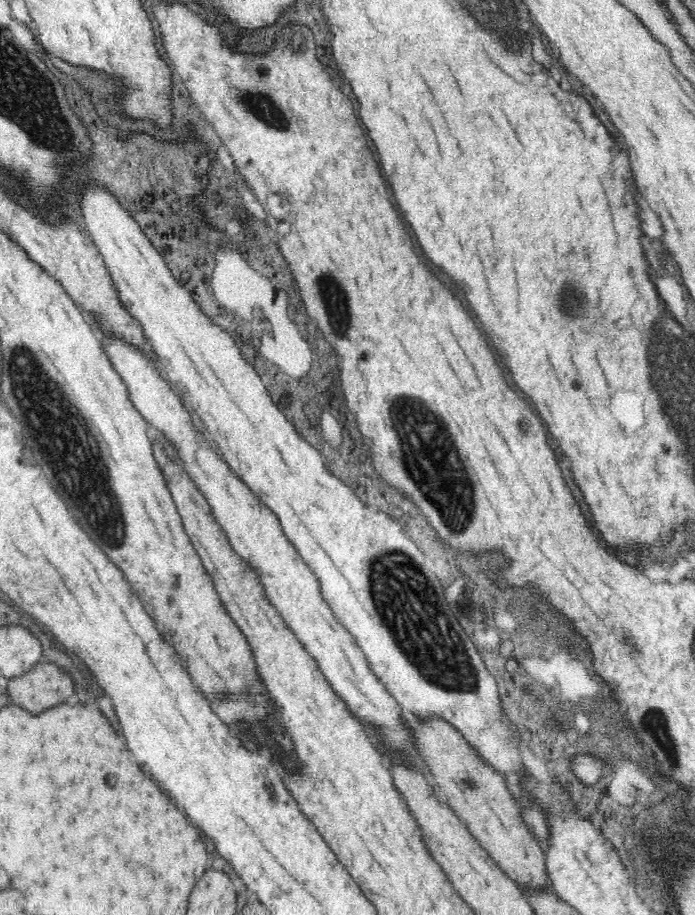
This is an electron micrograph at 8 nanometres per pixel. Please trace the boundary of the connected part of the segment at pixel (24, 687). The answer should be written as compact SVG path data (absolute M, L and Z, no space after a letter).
M38 662L24 674L7 679L3 685L8 690L10 702L32 714L49 710L51 707L71 702L74 699L74 680L64 668L49 662Z

